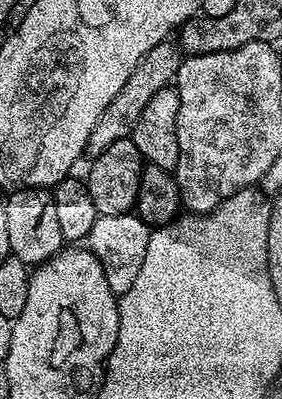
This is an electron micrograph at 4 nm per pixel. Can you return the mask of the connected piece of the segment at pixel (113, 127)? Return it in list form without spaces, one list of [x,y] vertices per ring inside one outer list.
[[[171,40],[157,44],[157,48],[149,48],[149,52],[145,52],[141,64],[133,68],[133,76],[125,80],[125,88],[121,88],[121,92],[113,96],[109,108],[101,112],[101,120],[93,124],[93,133],[89,136],[89,144],[85,151],[88,159],[101,156],[101,152],[105,152],[105,148],[109,148],[109,144],[115,143],[116,140],[131,137],[133,128],[137,128],[137,120],[141,120],[141,112],[145,112],[146,106],[149,105],[150,98],[161,88],[174,83],[180,61],[181,51],[178,45]]]

